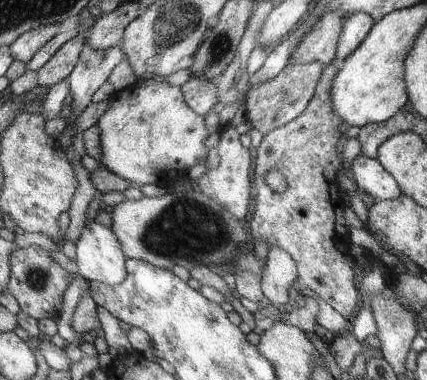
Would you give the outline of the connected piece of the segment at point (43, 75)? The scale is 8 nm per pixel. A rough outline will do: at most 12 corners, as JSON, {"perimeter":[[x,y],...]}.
{"perimeter":[[86,37],[68,41],[40,71],[38,85],[54,87],[80,63]]}

